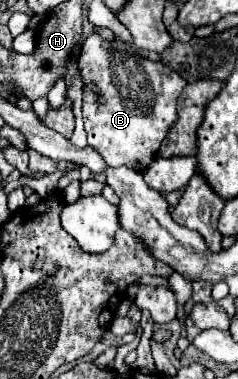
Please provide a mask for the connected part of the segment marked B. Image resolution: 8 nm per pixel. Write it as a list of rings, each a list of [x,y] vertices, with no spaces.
[[[95,32],[85,38],[77,66],[83,80],[83,122],[89,146],[113,168],[127,166],[143,172],[179,120],[177,100],[187,80],[169,66],[139,56],[125,42],[115,40],[107,44]]]

